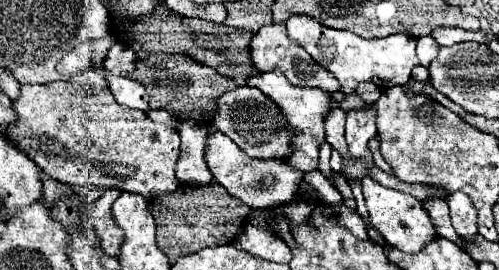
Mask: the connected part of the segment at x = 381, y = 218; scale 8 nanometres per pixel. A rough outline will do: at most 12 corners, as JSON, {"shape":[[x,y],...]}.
{"shape":[[363,178],[371,224],[419,252],[437,232],[417,198]]}

